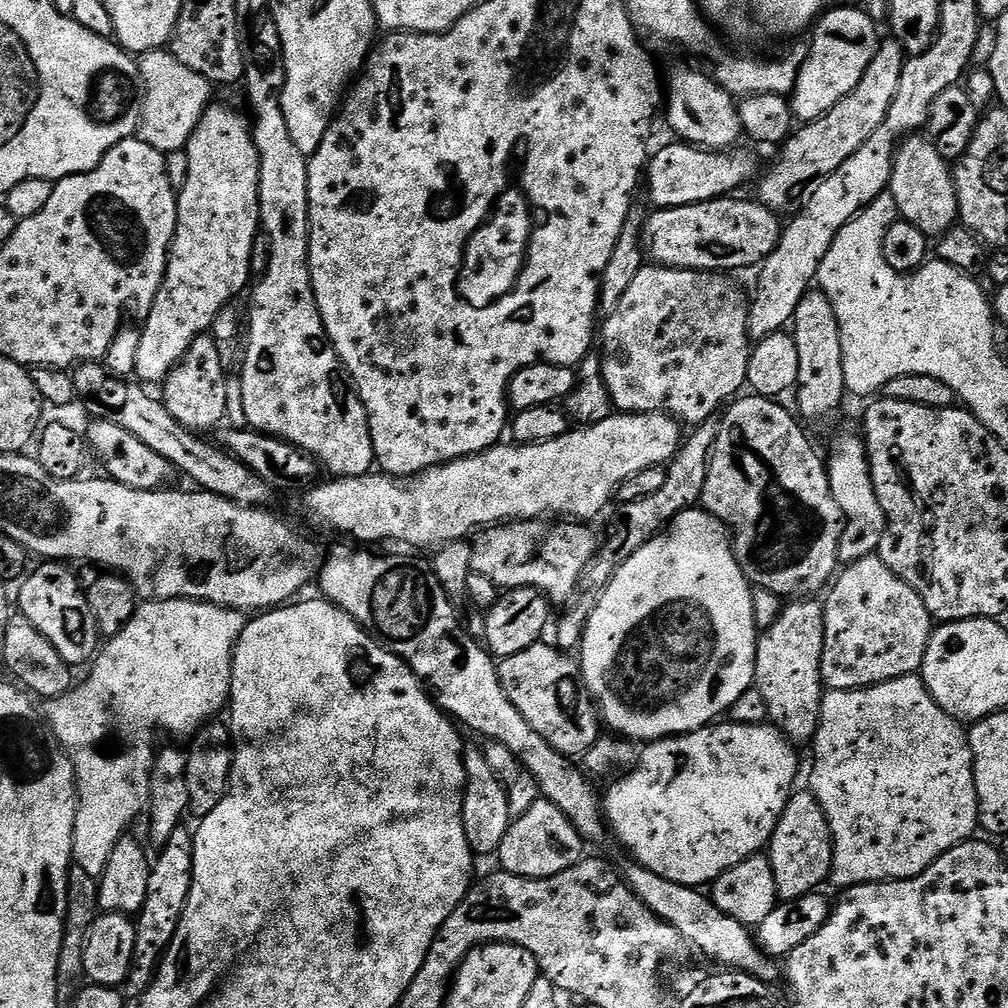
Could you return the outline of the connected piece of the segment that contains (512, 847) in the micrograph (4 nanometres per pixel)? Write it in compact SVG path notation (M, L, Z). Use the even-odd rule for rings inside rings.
M541 798L534 802L534 806L530 806L530 810L526 810L526 814L515 817L506 830L506 838L502 838L498 853L499 867L527 880L550 878L554 874L562 874L562 870L570 870L570 866L585 859L584 847L586 841L578 834L571 818L562 814L558 806Z

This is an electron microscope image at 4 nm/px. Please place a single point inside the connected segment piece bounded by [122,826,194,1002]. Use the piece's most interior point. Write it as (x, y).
(170, 877)

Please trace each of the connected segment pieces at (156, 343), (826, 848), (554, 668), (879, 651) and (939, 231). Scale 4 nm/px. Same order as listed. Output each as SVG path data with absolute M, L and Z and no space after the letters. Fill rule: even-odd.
M219 102L213 103L205 108L202 118L198 122L198 126L190 134L187 146L183 149L186 158L189 160L189 170L186 172L186 182L178 190L176 197L176 233L172 239L172 246L168 254L168 265L166 266L166 274L162 286L158 290L158 298L154 298L154 306L150 306L150 314L143 317L142 327L140 331L140 339L138 345L138 356L135 359L136 367L134 376L137 381L143 382L145 385L159 385L170 374L170 370L179 362L186 354L186 350L190 346L190 342L194 338L205 335L211 329L214 318L218 318L218 310L229 307L233 303L232 300L244 287L247 289L248 275L252 272L252 251L256 248L256 232L261 231L260 226L260 195L258 194L258 186L260 185L260 159L258 158L258 150L254 146L254 138L250 127L250 120L243 111L235 112L232 108L227 108Z
M811 790L793 791L786 802L786 810L782 810L782 818L778 818L778 826L774 830L772 839L768 841L766 855L770 866L774 870L774 886L776 895L781 901L802 898L806 894L817 891L823 880L827 881L832 874L832 831L828 825L826 814L818 802L818 798Z
M541 642L522 650L522 654L503 657L498 664L500 685L506 698L514 702L518 714L522 714L554 750L569 758L580 758L600 739L602 721L580 676L579 663L573 657L571 660L567 651L548 644Z
M879 554L858 558L858 562L853 564L844 564L827 592L828 597L822 600L824 649L820 667L820 678L824 681L825 689L849 692L855 688L869 688L887 680L911 676L923 669L928 639L934 631L933 618L919 594L909 584L902 582L902 578L898 578L898 574L894 574L894 570L882 562Z
M913 134L897 147L890 193L903 219L918 226L918 230L922 230L925 236L939 238L954 227L960 214L956 182L949 161L938 154L931 139L923 140L922 137Z

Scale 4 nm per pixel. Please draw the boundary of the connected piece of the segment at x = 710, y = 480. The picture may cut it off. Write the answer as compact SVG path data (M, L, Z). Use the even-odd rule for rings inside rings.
M755 394L741 395L727 405L726 411L719 417L716 441L712 447L712 454L708 457L708 473L706 474L702 507L705 512L718 517L723 522L724 527L728 529L740 569L755 587L774 590L774 594L778 594L781 598L808 598L816 594L820 587L823 589L833 579L834 573L837 571L840 560L838 546L844 533L844 515L838 502L834 502L834 494L830 490L825 457L823 455L820 457L816 453L815 446L808 441L807 434L800 429L801 421L791 411L789 412L775 399Z

